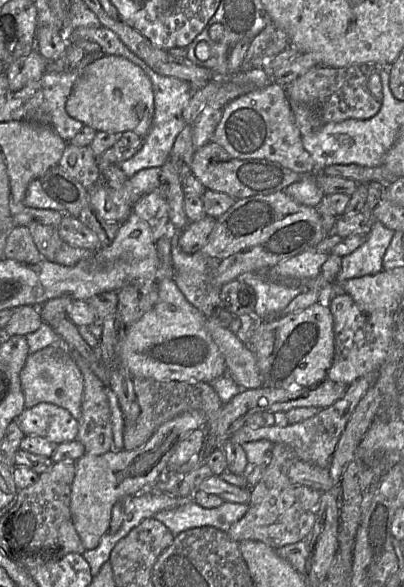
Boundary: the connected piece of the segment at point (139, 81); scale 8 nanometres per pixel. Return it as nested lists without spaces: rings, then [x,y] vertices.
[[[103,54],[82,71],[67,99],[66,111],[70,117],[93,128],[96,132],[122,134],[132,131],[140,138],[144,138],[149,133],[154,117],[154,100],[150,79],[139,66],[131,61],[123,57]]]

